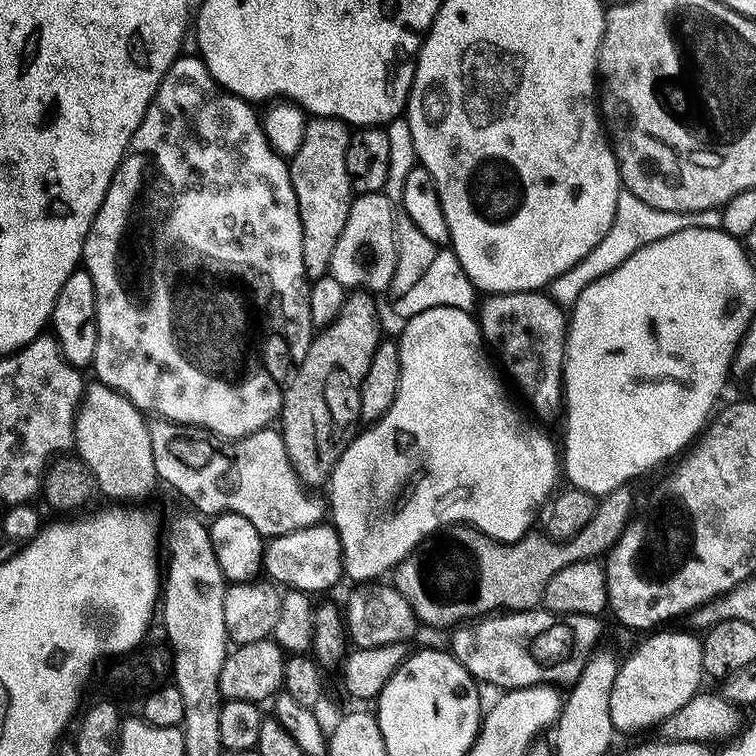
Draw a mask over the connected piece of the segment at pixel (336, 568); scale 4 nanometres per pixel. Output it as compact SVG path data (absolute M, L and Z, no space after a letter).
M321 522L290 534L273 536L264 545L263 571L267 579L277 585L297 588L309 594L324 592L344 576L340 534L331 523Z

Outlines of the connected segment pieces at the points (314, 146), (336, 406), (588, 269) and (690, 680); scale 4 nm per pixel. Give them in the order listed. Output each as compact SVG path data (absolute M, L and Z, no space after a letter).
M312 116L305 123L302 146L290 158L288 173L298 198L298 214L302 222L302 262L309 281L329 275L330 258L354 199L350 174L346 170L346 146L349 125L333 116Z
M363 290L345 295L340 313L332 323L323 325L313 335L306 350L306 358L302 358L302 362L296 365L294 375L287 381L278 417L278 431L284 437L286 454L305 486L324 486L331 481L332 471L339 456L346 450L357 431L362 378L366 378L366 370L370 370L370 358L374 358L374 350L382 339L380 316L376 313L376 304L372 300L375 299Z
M626 190L618 194L618 206L614 206L614 222L610 222L610 230L602 237L602 242L582 258L582 262L574 262L570 270L558 274L550 285L550 295L557 304L571 306L578 302L582 290L590 286L590 282L598 282L598 278L606 278L610 270L618 270L630 254L638 254L642 246L650 246L650 242L658 242L658 238L670 238L670 234L678 234L678 230L687 228L720 228L722 214L719 208L702 210L701 212L671 212L670 210L658 210L654 206L646 206L638 194L630 194Z
M666 628L663 630L656 630L652 633L649 633L649 636L646 640L642 641L632 652L632 654L624 661L621 661L621 664L617 667L617 672L614 680L613 689L610 690L610 720L615 731L622 732L638 732L640 730L646 730L654 726L659 727L666 718L670 717L671 714L674 714L679 707L684 706L690 698L697 695L701 688L703 687L702 682L704 682L705 674L704 667L702 666L702 644L703 641L691 631L680 632L678 630L670 630L671 628Z

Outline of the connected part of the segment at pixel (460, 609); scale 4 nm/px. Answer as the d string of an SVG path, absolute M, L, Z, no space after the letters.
M625 486L623 488L615 488L612 492L607 492L604 497L597 503L596 512L593 517L590 518L590 522L586 523L586 526L582 527L582 530L578 530L572 539L559 541L552 539L547 534L541 534L541 536L533 536L533 534L527 534L521 537L520 540L516 540L512 543L504 543L502 541L495 540L494 538L482 533L479 529L471 526L453 526L447 527L439 534L431 535L428 539L421 541L419 545L414 549L405 560L400 561L394 569L394 586L402 594L402 598L406 598L406 602L410 602L410 610L414 610L417 621L421 625L429 624L432 628L445 628L445 630L451 629L457 624L463 624L467 621L477 619L481 616L487 616L489 614L499 614L505 610L509 612L527 612L539 605L544 599L544 591L546 586L550 582L550 578L554 578L554 574L558 574L558 570L562 570L562 566L570 566L570 562L582 562L583 560L594 560L603 557L610 549L612 549L618 542L618 538L622 538L622 534L626 530L628 521L633 519L634 512L632 512L632 503L635 502L636 496L631 492L631 487Z

